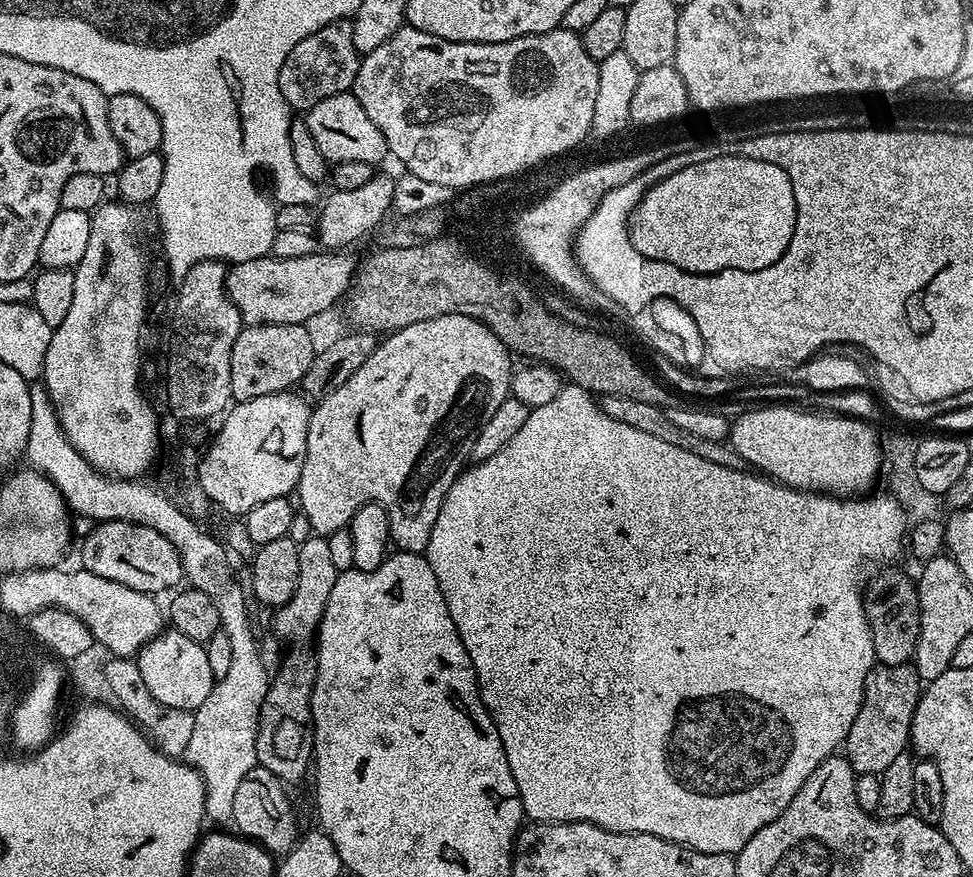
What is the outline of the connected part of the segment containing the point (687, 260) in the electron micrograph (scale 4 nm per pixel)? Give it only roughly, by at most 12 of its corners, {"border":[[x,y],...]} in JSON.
{"border":[[716,160],[634,208],[645,260],[769,268],[797,203],[786,170]]}

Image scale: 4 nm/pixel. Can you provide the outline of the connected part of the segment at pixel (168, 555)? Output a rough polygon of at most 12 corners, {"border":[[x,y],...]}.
{"border":[[106,520],[83,537],[83,571],[157,594],[185,579],[151,526]]}

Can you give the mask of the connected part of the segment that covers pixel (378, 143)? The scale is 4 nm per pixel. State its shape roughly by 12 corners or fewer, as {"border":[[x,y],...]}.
{"border":[[350,90],[318,102],[306,121],[333,165],[376,166],[382,130]]}

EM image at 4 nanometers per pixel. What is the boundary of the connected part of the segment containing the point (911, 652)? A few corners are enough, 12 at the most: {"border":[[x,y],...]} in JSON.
{"border":[[884,572],[863,589],[876,664],[907,664],[920,640],[917,581]]}

